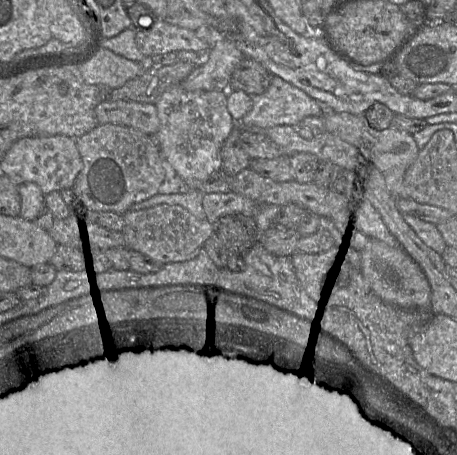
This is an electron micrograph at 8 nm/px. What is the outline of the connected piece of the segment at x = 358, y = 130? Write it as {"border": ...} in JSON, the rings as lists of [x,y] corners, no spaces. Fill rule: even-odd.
{"border":[[[325,109],[322,119],[325,131],[355,146],[360,154],[382,173],[386,173],[394,167],[408,168],[419,154],[420,150],[411,134],[392,126],[384,130],[376,130],[369,125],[363,114],[339,113]]]}

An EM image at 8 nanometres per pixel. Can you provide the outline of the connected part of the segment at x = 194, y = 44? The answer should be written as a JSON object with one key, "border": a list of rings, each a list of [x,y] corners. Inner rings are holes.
{"border":[[[163,19],[158,20],[150,29],[136,31],[135,41],[146,57],[181,50],[205,53],[211,47],[198,38],[195,31],[170,24]]]}

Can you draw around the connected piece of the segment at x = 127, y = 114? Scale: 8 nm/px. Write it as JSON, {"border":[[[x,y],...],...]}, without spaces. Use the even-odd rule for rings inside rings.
{"border":[[[104,100],[95,108],[99,124],[117,124],[132,127],[154,136],[160,126],[157,108],[153,103],[124,100]]]}

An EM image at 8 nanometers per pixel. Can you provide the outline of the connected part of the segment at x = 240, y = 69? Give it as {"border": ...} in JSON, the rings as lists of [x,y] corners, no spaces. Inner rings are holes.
{"border":[[[244,57],[235,67],[228,90],[241,90],[250,96],[264,93],[272,74],[259,62]]]}

